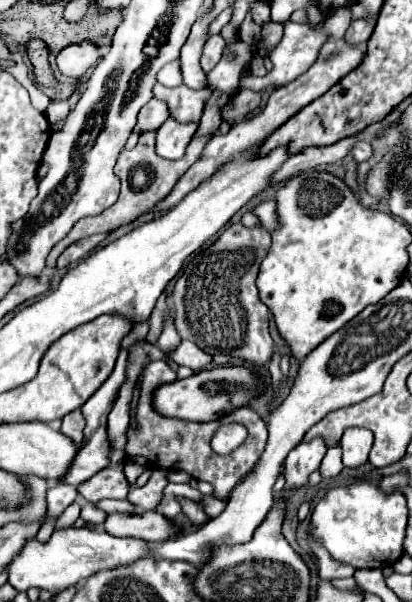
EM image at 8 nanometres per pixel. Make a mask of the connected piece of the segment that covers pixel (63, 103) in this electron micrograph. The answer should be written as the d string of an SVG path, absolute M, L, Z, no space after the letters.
M59 100L59 102L51 102L49 104L49 108L45 110L45 116L47 116L47 120L51 122L51 124L57 124L59 120L62 120L67 117L71 108L70 105L67 104L67 100Z

